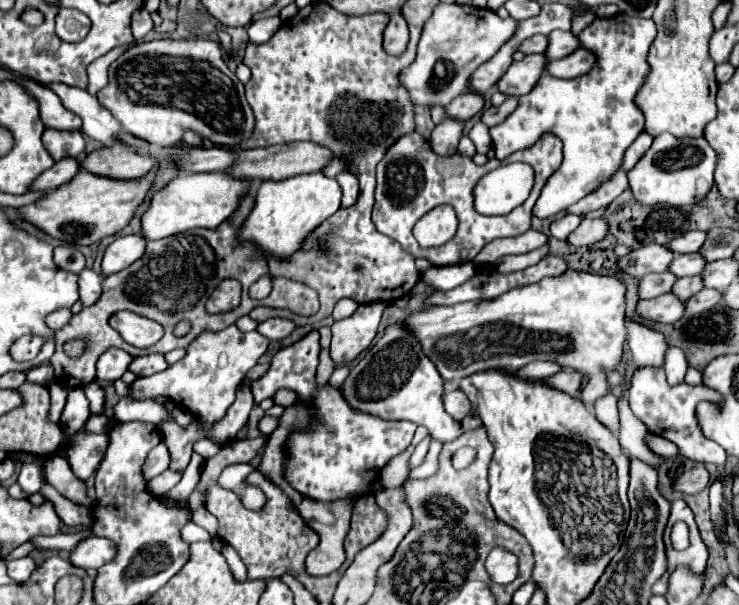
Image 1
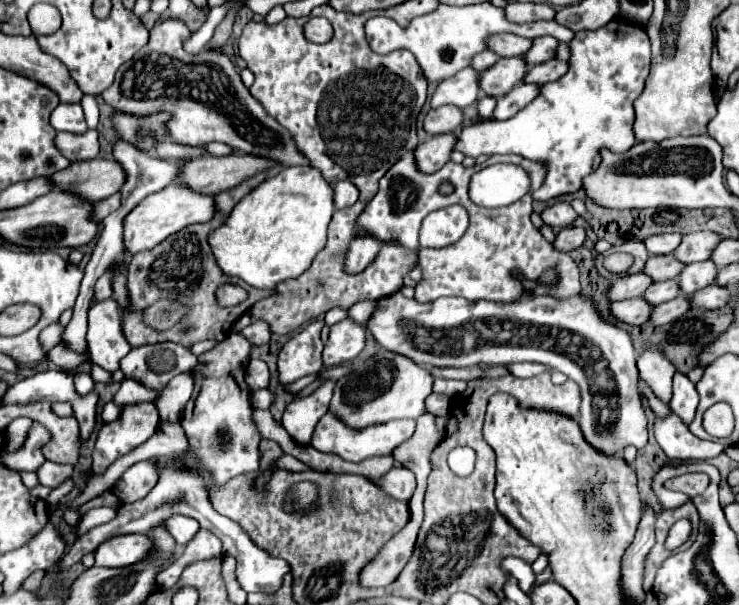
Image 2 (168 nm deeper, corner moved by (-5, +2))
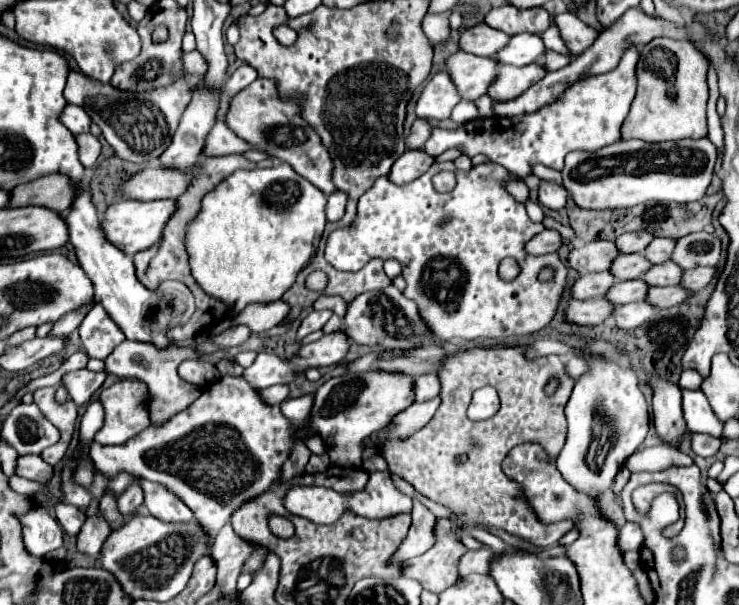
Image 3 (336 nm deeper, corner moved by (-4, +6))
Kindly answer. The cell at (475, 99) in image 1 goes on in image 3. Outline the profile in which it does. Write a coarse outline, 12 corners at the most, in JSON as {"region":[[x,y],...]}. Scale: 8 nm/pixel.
{"region":[[416,118],[408,148],[422,148],[430,138],[432,124]]}

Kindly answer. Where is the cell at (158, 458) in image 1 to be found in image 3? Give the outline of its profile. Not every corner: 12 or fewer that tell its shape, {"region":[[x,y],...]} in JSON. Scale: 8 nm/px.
{"region":[[140,482],[118,498],[118,510],[130,518],[144,502]]}

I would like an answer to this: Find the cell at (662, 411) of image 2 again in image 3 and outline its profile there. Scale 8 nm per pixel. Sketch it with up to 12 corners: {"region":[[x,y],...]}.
{"region":[[692,434],[692,450],[704,458],[716,456],[722,440]]}

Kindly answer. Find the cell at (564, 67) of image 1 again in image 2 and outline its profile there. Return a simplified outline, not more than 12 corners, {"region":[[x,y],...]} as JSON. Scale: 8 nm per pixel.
{"region":[[555,60],[527,70],[523,82],[547,84],[567,72],[567,62]]}

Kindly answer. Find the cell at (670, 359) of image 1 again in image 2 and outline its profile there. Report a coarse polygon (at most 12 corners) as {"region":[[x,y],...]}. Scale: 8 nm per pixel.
{"region":[[685,374],[673,378],[671,410],[689,426],[699,394]]}

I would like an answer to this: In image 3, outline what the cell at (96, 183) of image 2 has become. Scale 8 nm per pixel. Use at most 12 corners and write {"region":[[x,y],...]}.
{"region":[[66,174],[16,186],[10,206],[46,206],[64,214],[76,192]]}

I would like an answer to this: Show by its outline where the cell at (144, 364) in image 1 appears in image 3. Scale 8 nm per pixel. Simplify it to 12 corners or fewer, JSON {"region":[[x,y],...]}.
{"region":[[124,340],[106,372],[148,386],[150,424],[162,426],[200,396],[180,362],[218,364],[226,352]]}

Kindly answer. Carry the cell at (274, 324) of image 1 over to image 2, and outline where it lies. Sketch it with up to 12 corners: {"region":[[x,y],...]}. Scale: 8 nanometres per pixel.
{"region":[[253,320],[241,334],[255,346],[267,344],[271,332]]}

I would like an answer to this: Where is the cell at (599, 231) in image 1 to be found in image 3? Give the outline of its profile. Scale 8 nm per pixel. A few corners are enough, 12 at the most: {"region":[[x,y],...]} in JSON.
{"region":[[542,230],[526,244],[534,256],[562,246],[558,230]]}

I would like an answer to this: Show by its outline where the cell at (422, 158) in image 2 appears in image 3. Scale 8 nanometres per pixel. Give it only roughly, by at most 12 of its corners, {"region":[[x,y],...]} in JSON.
{"region":[[406,150],[392,166],[390,180],[406,184],[420,178],[434,156]]}

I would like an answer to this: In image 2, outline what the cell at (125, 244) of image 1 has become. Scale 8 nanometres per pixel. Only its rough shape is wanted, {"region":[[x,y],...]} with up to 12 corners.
{"region":[[111,270],[95,282],[93,300],[105,300],[111,296]]}

